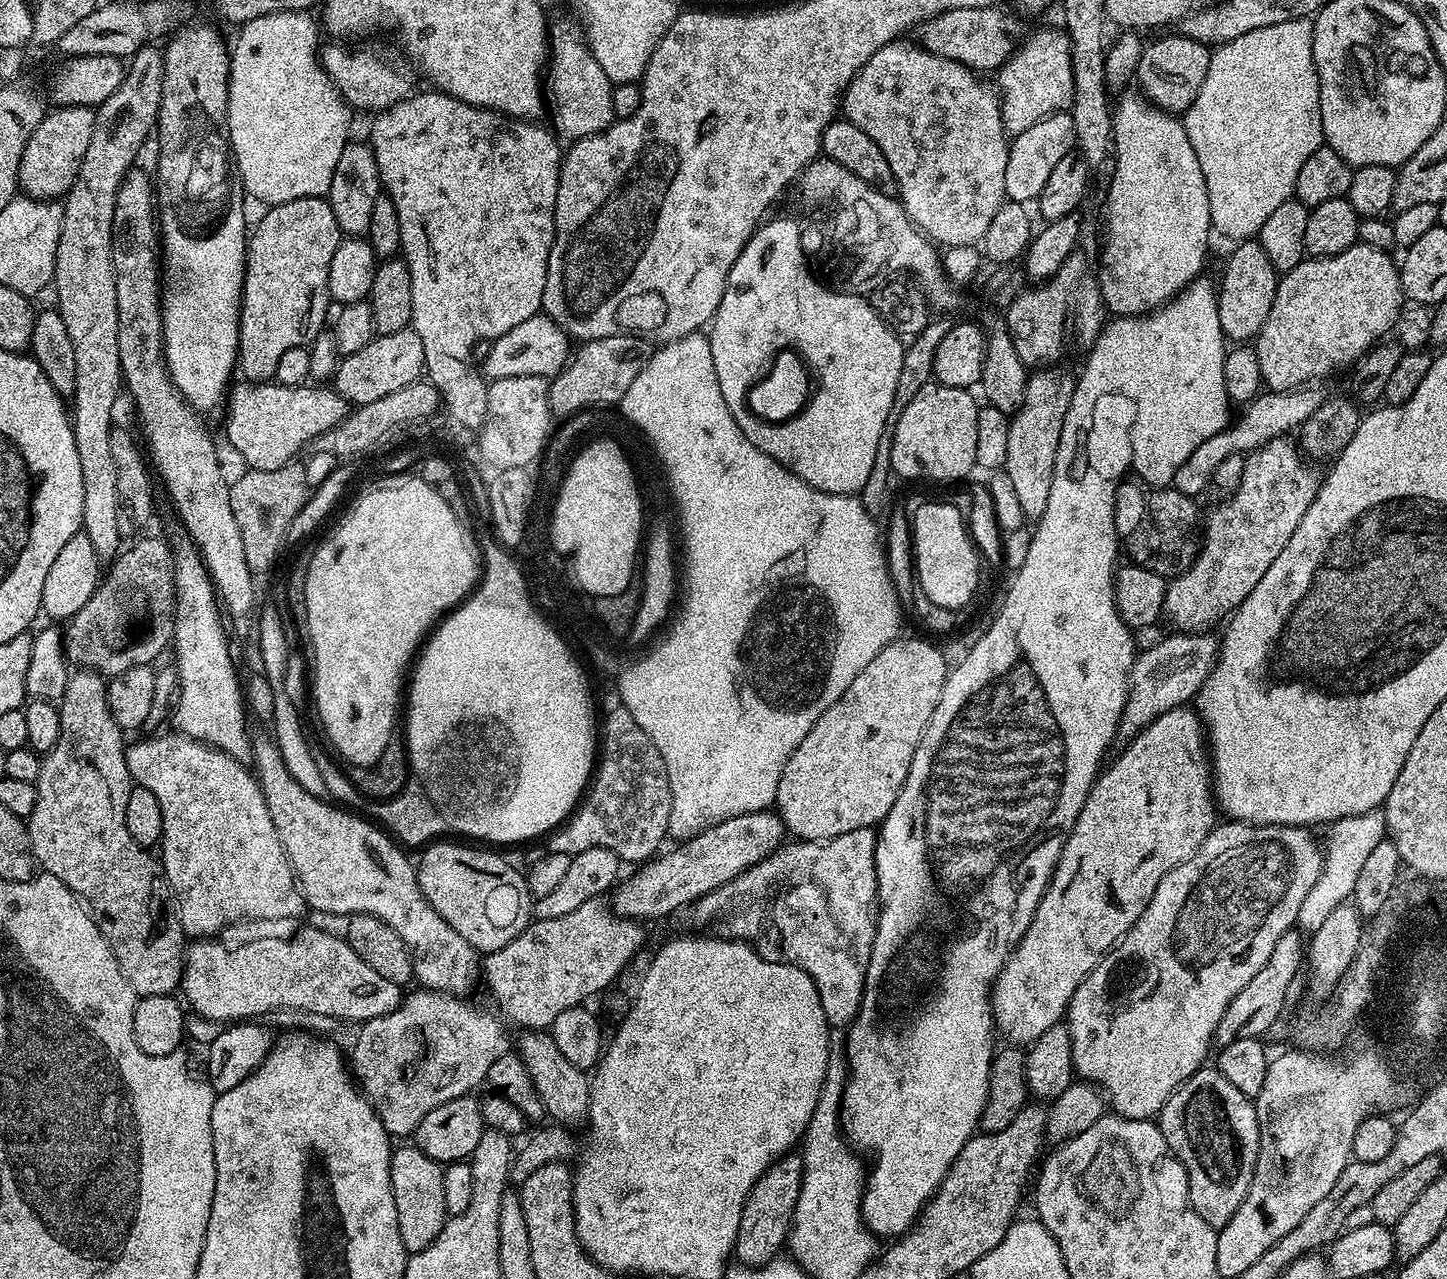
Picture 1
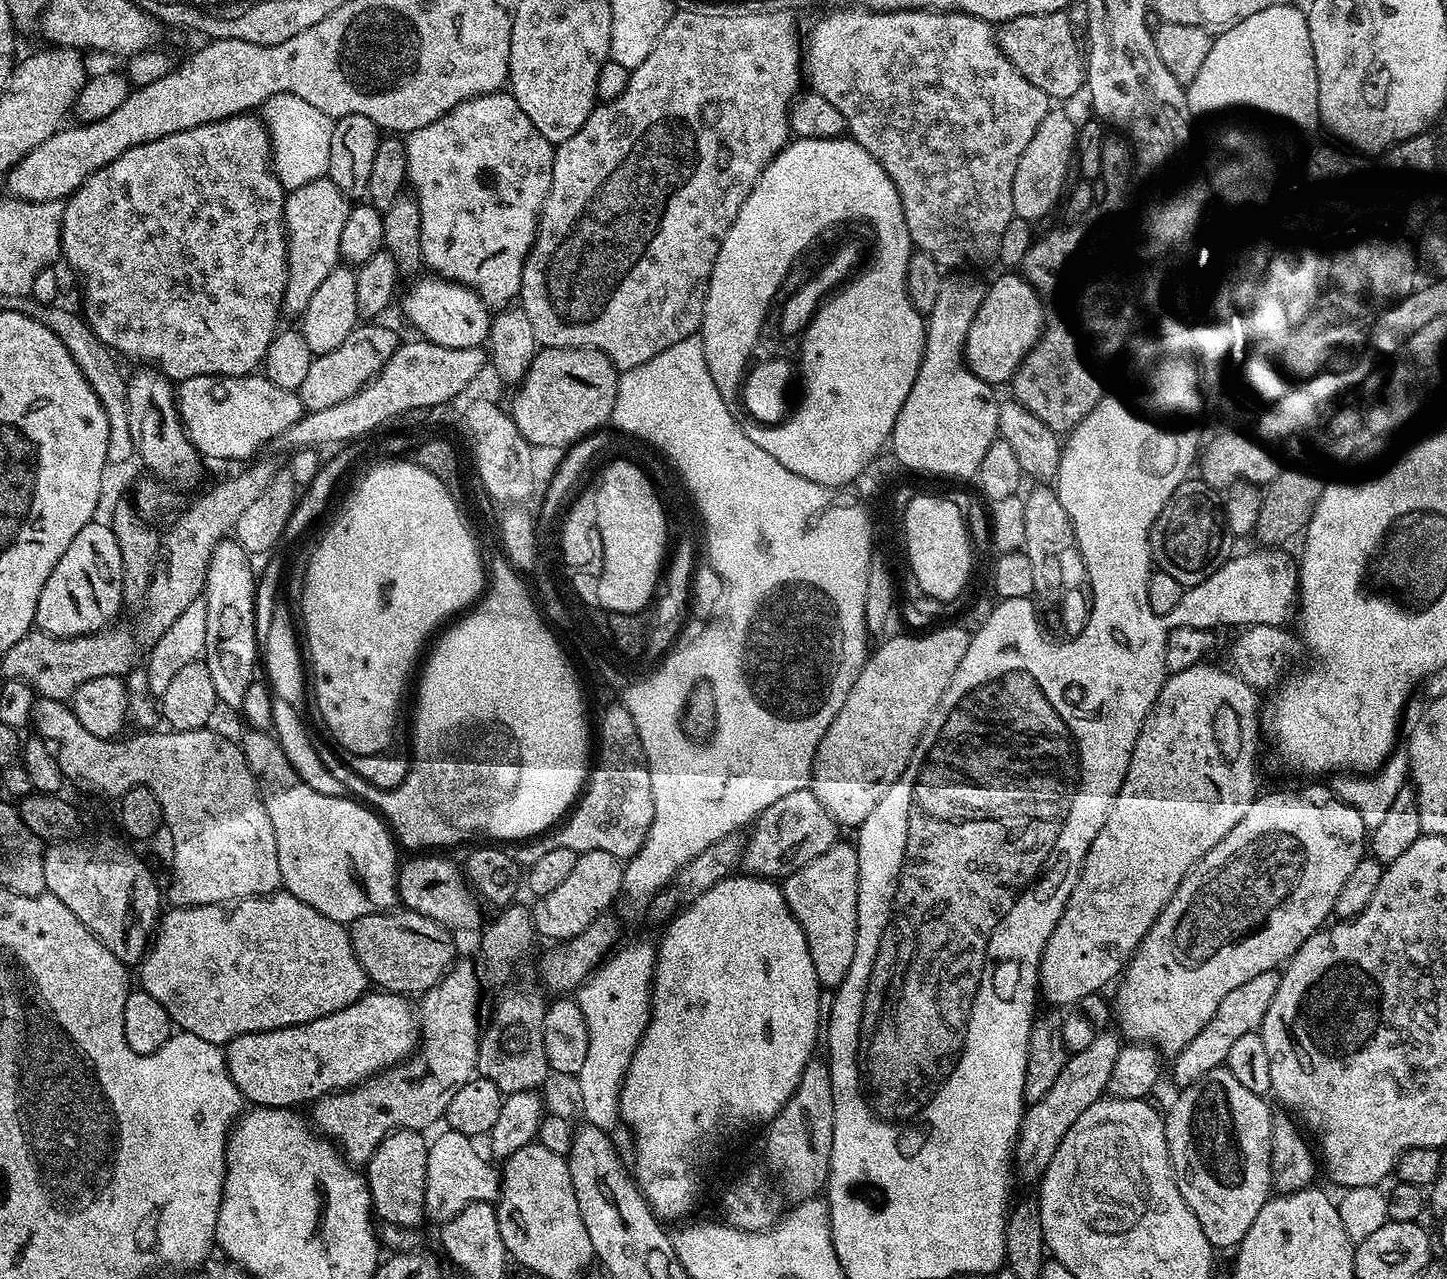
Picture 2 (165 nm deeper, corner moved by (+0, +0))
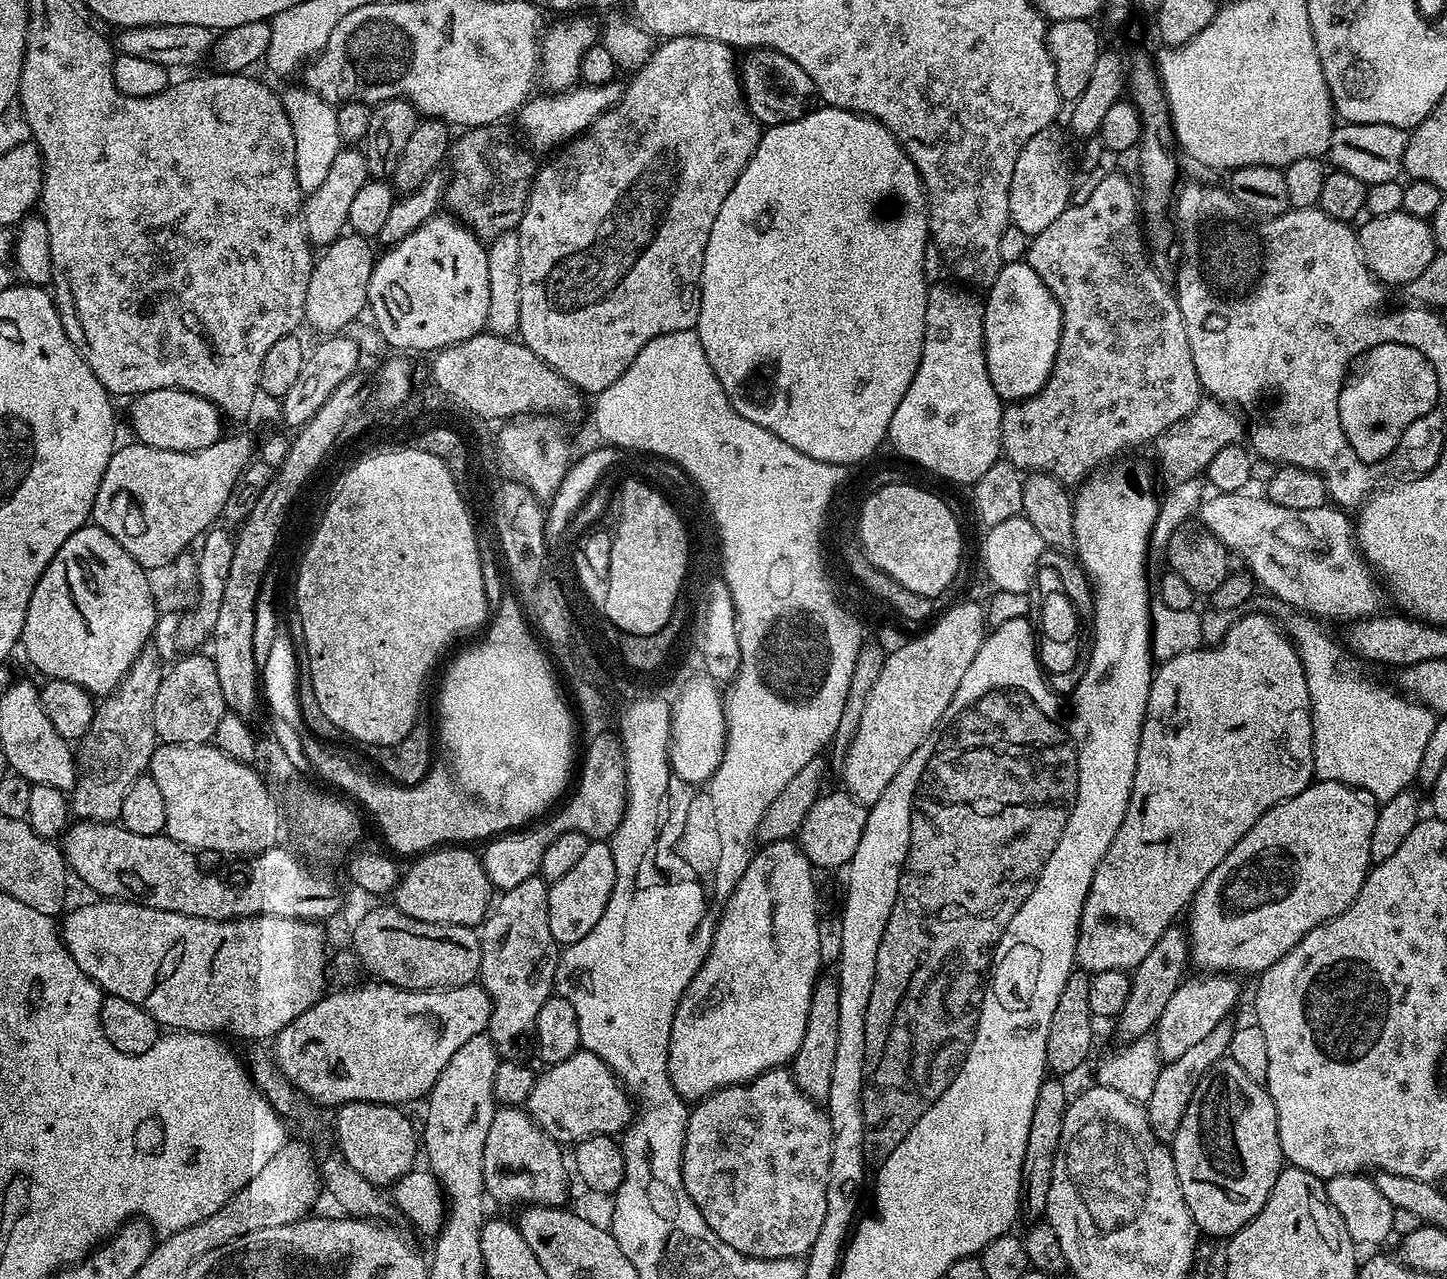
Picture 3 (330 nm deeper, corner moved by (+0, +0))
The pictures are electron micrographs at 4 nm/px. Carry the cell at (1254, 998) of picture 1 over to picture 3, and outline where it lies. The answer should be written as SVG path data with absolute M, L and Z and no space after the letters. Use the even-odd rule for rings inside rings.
M1225 1022L1214 1026L1214 1030L1210 1030L1210 1034L1206 1034L1206 1038L1202 1038L1202 1042L1197 1042L1190 1050L1186 1050L1186 1054L1182 1054L1182 1058L1169 1060L1161 1067L1157 1082L1154 1083L1154 1092L1146 1103L1148 1121L1157 1140L1170 1142L1174 1138L1174 1134L1178 1134L1178 1126L1182 1126L1182 1114L1186 1114L1186 1106L1190 1102L1198 1082L1202 1082L1202 1078L1206 1074L1206 1070L1210 1070L1210 1066L1214 1066L1219 1060L1227 1057L1230 1038L1234 1031L1233 1025L1230 1025L1231 1023Z

